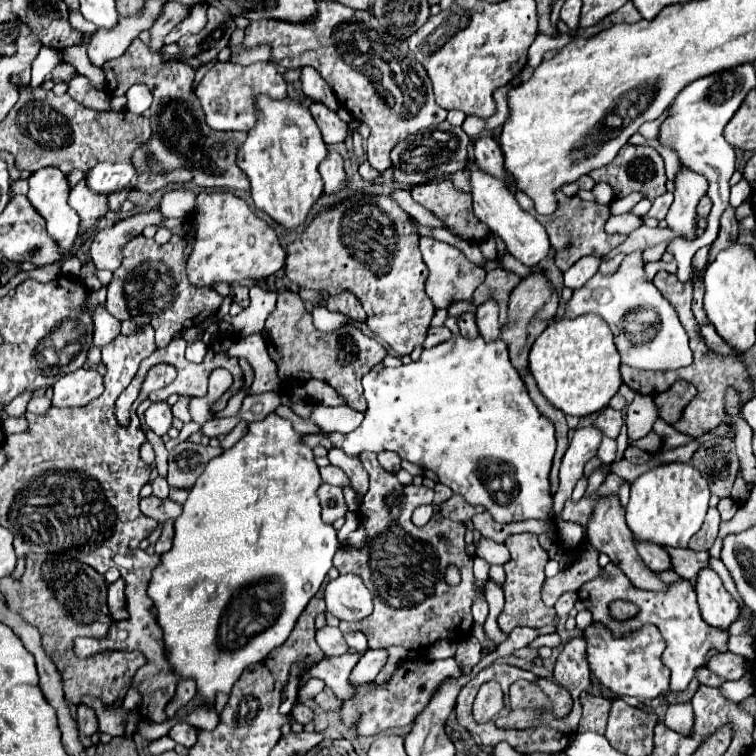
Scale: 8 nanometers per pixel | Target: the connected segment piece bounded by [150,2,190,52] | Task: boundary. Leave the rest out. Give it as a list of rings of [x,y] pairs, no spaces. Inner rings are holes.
[[[168,2],[162,16],[158,18],[158,22],[152,26],[150,30],[150,50],[158,50],[160,46],[164,46],[164,38],[166,34],[178,24],[182,22],[182,18],[186,18],[186,14],[190,12],[190,8],[186,4],[180,4],[180,2]]]

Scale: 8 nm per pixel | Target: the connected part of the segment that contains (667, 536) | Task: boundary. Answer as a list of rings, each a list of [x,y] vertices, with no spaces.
[[[682,462],[658,466],[638,476],[630,486],[630,502],[626,506],[626,522],[636,542],[652,542],[658,546],[686,548],[690,538],[702,528],[708,510],[710,490],[706,478],[696,468]]]

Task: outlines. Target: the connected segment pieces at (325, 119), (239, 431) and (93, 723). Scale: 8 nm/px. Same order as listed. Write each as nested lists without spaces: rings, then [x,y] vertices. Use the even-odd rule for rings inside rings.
[[[318,102],[310,104],[310,112],[312,112],[312,116],[314,116],[326,144],[340,144],[340,142],[346,140],[348,124],[342,122],[336,112],[328,110],[326,106],[322,106]]]
[[[240,422],[240,424],[238,424],[238,426],[236,426],[236,428],[226,436],[226,438],[222,438],[220,448],[222,448],[222,450],[228,450],[230,446],[234,446],[234,444],[244,436],[244,432],[246,432],[244,428],[248,428],[248,424],[246,424],[246,422]]]
[[[80,704],[76,716],[78,716],[76,720],[78,720],[78,728],[80,728],[82,734],[92,736],[98,730],[98,720],[96,720],[96,714],[94,714],[94,710],[90,706]]]

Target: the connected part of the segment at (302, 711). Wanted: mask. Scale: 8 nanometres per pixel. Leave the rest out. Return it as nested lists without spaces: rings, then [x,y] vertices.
[[[298,704],[294,710],[292,710],[294,718],[300,722],[300,724],[308,724],[312,718],[314,718],[314,712],[310,710],[310,706],[306,704]]]

